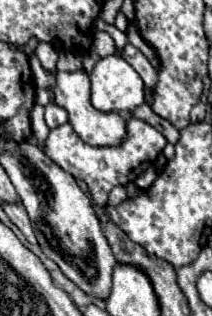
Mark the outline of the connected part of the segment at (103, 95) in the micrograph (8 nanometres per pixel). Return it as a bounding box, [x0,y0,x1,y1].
[90,55,144,111]

